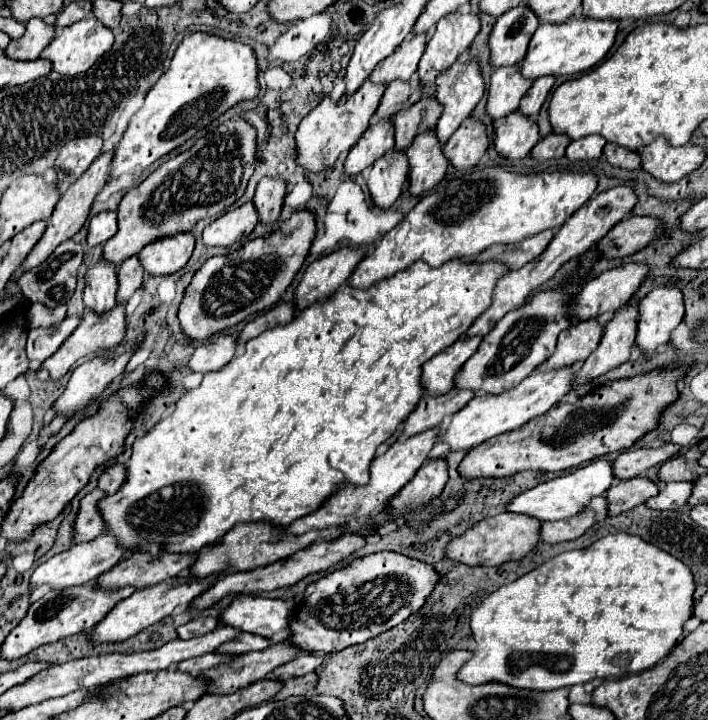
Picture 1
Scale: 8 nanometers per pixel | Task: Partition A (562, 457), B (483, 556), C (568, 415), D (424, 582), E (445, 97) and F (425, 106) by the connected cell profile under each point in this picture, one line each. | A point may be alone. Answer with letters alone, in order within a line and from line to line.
A C
B
D
E
F

